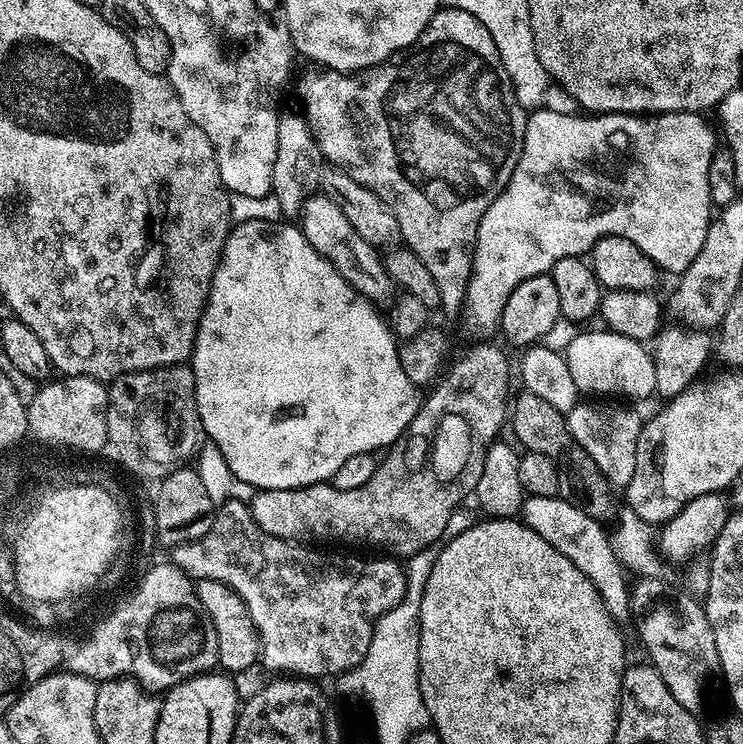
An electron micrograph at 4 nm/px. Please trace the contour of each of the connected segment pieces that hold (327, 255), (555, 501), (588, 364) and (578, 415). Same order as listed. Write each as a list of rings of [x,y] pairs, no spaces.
[[[317,194],[311,197],[304,204],[302,213],[302,231],[305,239],[310,242],[312,251],[318,253],[320,259],[328,263],[328,267],[333,268],[337,276],[344,279],[345,284],[352,287],[353,292],[359,292],[363,299],[373,305],[381,306],[392,296],[394,282],[388,277],[388,270],[384,267],[381,253],[372,247],[354,226],[346,219],[346,214],[332,197],[327,194]]]
[[[528,496],[522,509],[523,523],[533,528],[554,550],[566,554],[590,582],[598,590],[598,594],[604,599],[608,612],[617,618],[629,615],[630,584],[624,581],[626,569],[620,564],[612,549],[609,533],[604,533],[601,521],[590,518],[584,511],[576,507],[571,499],[564,500],[560,496]]]
[[[580,330],[574,342],[568,346],[566,359],[570,366],[570,374],[574,377],[574,386],[578,386],[581,394],[593,392],[593,397],[625,396],[625,401],[644,400],[656,391],[654,378],[653,353],[648,352],[639,340],[631,340],[611,330],[604,332],[586,332]]]
[[[581,402],[576,404],[574,410],[567,413],[568,428],[570,430],[571,439],[577,444],[577,447],[586,450],[588,456],[594,458],[594,462],[599,469],[602,470],[604,476],[607,477],[609,483],[616,488],[626,488],[630,479],[634,476],[635,459],[637,457],[637,442],[641,436],[643,428],[643,417],[630,409],[633,407],[625,406],[604,406],[602,402],[592,402],[596,404],[587,404]]]

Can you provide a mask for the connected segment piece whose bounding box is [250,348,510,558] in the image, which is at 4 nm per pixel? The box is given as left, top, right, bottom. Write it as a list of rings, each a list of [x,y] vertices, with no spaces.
[[[476,348],[453,366],[448,380],[443,380],[441,379],[431,389],[433,392],[429,394],[428,401],[425,404],[423,401],[417,407],[416,416],[412,419],[412,424],[408,428],[403,429],[401,436],[398,437],[395,444],[387,449],[388,457],[385,460],[381,459],[377,463],[374,474],[370,478],[370,482],[366,482],[366,486],[362,486],[358,490],[338,490],[337,488],[333,488],[331,483],[325,482],[323,484],[306,484],[294,488],[283,488],[282,490],[265,488],[257,491],[250,501],[254,522],[258,522],[258,526],[262,526],[262,530],[266,530],[266,534],[274,534],[283,540],[291,540],[293,542],[345,540],[348,544],[369,544],[372,550],[379,550],[381,553],[391,554],[396,558],[401,558],[400,556],[411,558],[411,556],[418,554],[426,546],[437,543],[443,537],[444,531],[446,530],[446,522],[450,522],[450,514],[457,511],[463,505],[460,503],[467,496],[469,499],[475,493],[476,487],[478,486],[478,478],[482,478],[482,466],[486,466],[488,447],[499,437],[496,435],[499,434],[500,427],[503,424],[505,427],[506,417],[510,412],[510,398],[508,400],[508,356],[500,348]]]

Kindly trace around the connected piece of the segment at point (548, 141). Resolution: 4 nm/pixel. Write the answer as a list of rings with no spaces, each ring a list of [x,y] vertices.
[[[536,110],[528,116],[528,125],[524,131],[524,145],[522,146],[522,154],[518,158],[518,166],[514,166],[514,174],[510,174],[510,182],[502,190],[502,194],[498,198],[494,198],[494,202],[486,210],[486,214],[482,218],[482,222],[478,226],[478,234],[476,235],[476,249],[472,255],[472,273],[470,274],[470,282],[468,289],[464,292],[464,303],[462,305],[462,317],[464,316],[464,324],[468,327],[468,332],[472,336],[488,336],[493,331],[494,333],[499,329],[500,319],[502,318],[502,310],[506,306],[506,302],[510,298],[510,294],[514,294],[514,290],[518,290],[518,286],[522,286],[522,282],[526,282],[526,278],[534,278],[535,276],[542,276],[553,271],[556,263],[567,256],[583,257],[585,254],[591,253],[596,243],[600,239],[607,236],[621,236],[624,239],[629,239],[635,246],[641,250],[642,254],[648,255],[659,269],[665,273],[676,272],[675,274],[682,274],[689,266],[690,262],[694,262],[694,258],[698,258],[698,254],[702,250],[702,242],[706,242],[706,234],[708,233],[708,226],[714,216],[714,205],[710,198],[710,182],[708,181],[708,171],[710,170],[710,158],[715,154],[718,141],[716,136],[712,133],[710,125],[704,121],[703,115],[695,112],[665,112],[663,114],[577,114],[575,116],[567,116],[566,114],[554,114],[547,110]]]

